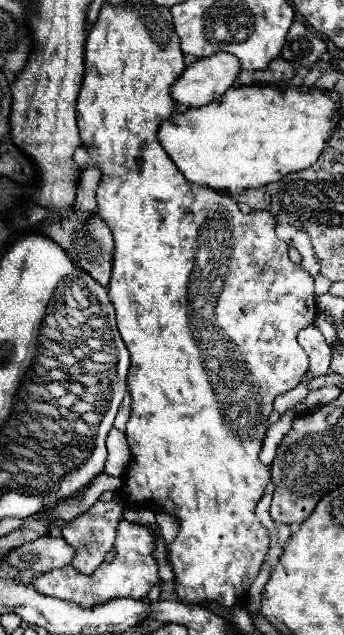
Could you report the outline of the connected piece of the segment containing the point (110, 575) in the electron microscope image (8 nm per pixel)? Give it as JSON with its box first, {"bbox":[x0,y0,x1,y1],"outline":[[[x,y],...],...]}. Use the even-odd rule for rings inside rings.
{"bbox":[32,521,160,607],"outline":[[[120,521],[118,533],[116,533],[116,543],[114,543],[118,555],[112,563],[100,565],[92,575],[82,575],[76,571],[72,565],[66,565],[62,569],[54,569],[50,573],[44,573],[32,581],[32,585],[50,597],[58,597],[64,601],[72,601],[84,607],[100,605],[110,599],[118,597],[134,597],[134,599],[144,599],[148,591],[160,583],[158,577],[158,565],[152,557],[154,551],[154,533],[152,529],[128,521]]]}

